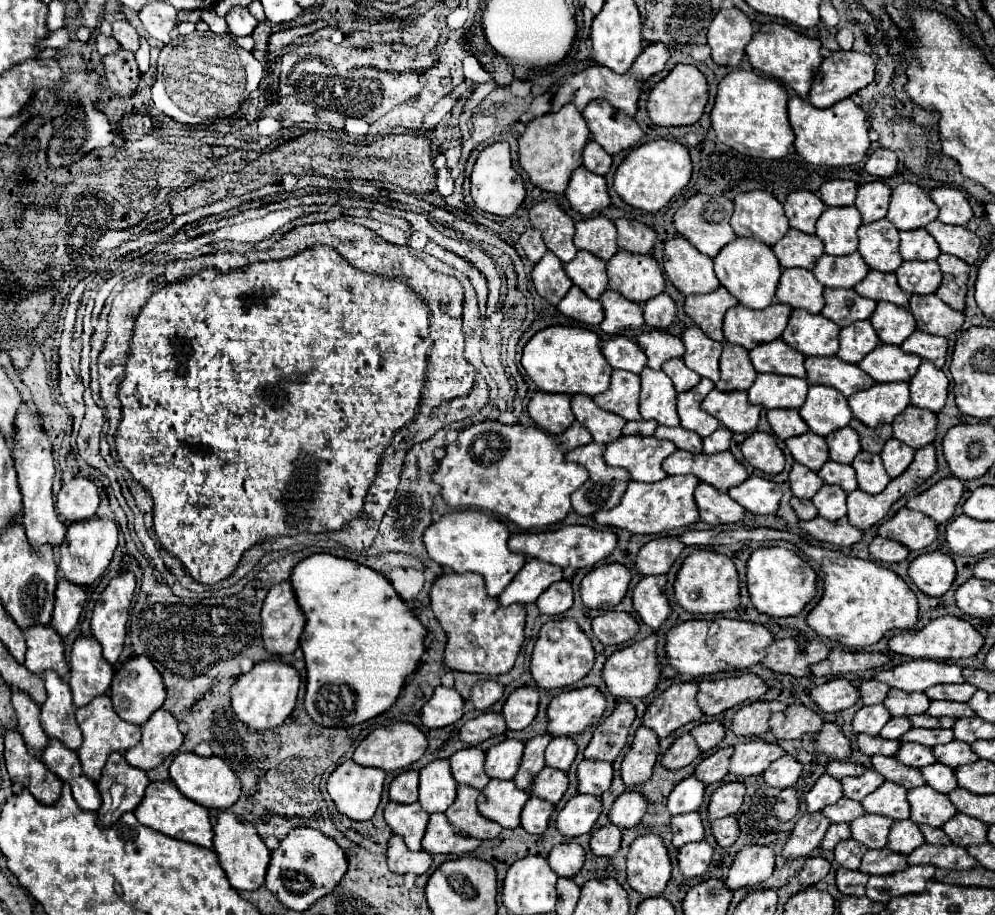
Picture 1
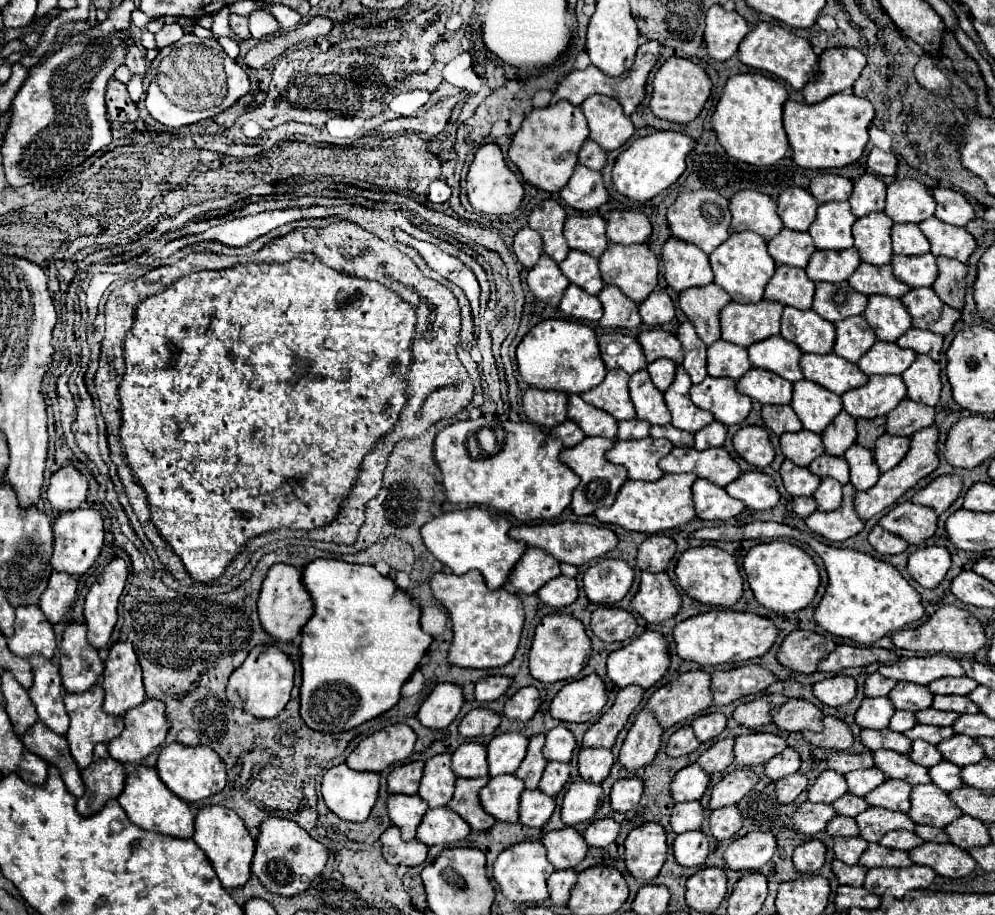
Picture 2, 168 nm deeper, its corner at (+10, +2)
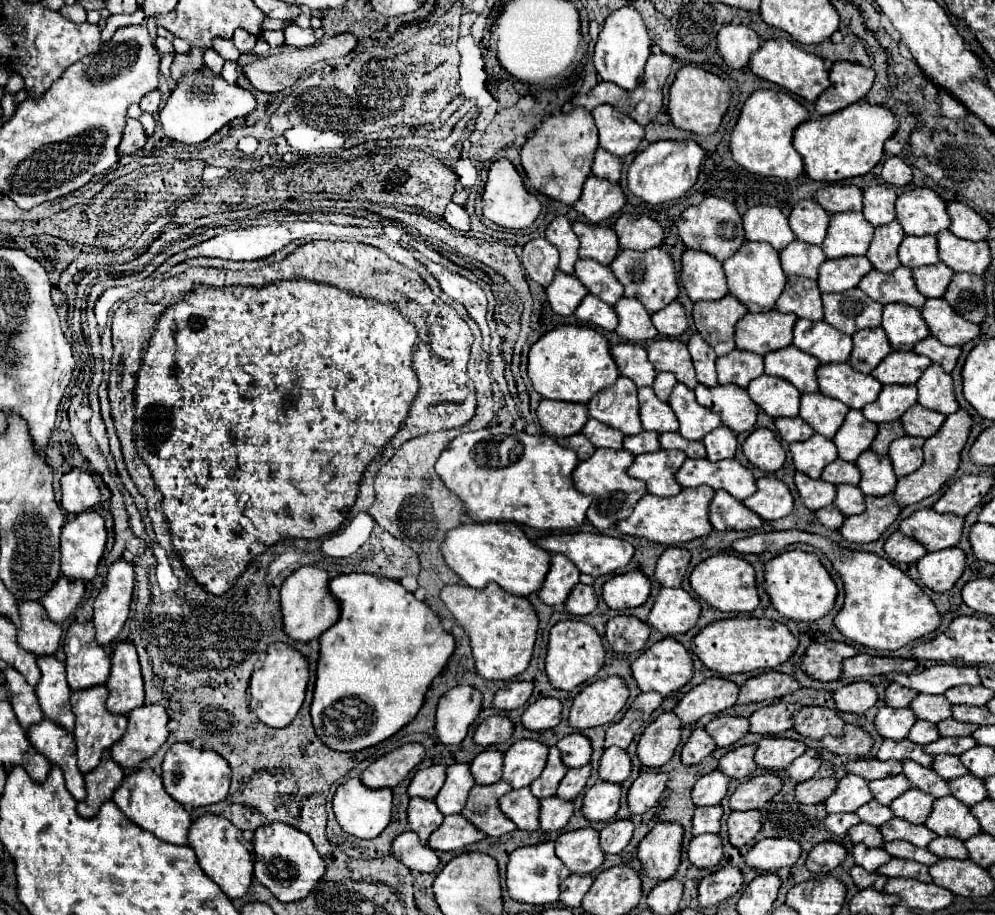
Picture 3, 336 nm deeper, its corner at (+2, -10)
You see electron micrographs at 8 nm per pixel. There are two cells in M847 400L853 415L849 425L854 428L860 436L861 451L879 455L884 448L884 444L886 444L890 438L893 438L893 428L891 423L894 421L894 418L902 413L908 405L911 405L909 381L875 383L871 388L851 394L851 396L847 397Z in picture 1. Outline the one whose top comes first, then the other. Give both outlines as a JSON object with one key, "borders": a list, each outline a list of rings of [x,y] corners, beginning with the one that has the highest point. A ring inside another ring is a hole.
{"borders":[[[[909,381],[875,383],[871,388],[851,394],[847,400],[853,417],[863,424],[869,425],[870,428],[891,424],[898,414],[911,405]]],[[[852,418],[849,423],[860,436],[861,451],[871,452],[871,454],[880,454],[884,444],[893,438],[893,428],[891,424],[882,424],[870,428],[869,425],[863,424],[857,418]]]]}

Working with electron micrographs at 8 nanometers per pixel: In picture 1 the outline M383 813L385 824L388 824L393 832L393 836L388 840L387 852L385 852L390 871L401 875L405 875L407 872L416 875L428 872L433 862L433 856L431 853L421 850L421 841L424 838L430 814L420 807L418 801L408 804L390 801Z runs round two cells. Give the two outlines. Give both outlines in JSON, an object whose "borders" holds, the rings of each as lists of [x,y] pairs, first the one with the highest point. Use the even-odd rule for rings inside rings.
{"borders":[[[[390,801],[383,813],[385,824],[390,826],[393,834],[402,836],[409,850],[421,850],[430,814],[420,807],[418,801],[408,804]]],[[[393,834],[387,845],[387,866],[395,874],[405,875],[407,872],[421,875],[428,872],[433,856],[425,850],[414,852],[409,850],[402,836]]]]}

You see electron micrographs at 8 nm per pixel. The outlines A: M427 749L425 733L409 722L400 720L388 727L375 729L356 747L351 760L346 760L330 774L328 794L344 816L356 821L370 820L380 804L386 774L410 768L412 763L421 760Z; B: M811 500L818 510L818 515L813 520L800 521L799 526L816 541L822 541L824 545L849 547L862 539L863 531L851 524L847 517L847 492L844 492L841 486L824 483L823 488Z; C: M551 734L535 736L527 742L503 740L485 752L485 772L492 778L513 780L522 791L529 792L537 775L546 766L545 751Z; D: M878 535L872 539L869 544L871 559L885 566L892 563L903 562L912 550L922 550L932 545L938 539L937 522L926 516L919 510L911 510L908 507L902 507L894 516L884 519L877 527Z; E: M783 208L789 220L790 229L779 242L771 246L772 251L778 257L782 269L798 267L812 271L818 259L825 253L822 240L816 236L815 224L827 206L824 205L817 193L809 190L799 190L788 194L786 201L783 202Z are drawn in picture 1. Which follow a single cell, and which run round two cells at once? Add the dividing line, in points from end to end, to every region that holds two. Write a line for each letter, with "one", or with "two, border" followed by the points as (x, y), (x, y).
A: two, border (351, 759), (361, 765), (378, 767), (387, 772)
B: two, border (818, 515), (830, 520), (846, 516)
C: two, border (525, 742), (523, 754), (513, 779)
D: two, border (878, 535), (895, 539), (910, 551)
E: two, border (790, 228), (793, 227), (806, 233), (815, 234)

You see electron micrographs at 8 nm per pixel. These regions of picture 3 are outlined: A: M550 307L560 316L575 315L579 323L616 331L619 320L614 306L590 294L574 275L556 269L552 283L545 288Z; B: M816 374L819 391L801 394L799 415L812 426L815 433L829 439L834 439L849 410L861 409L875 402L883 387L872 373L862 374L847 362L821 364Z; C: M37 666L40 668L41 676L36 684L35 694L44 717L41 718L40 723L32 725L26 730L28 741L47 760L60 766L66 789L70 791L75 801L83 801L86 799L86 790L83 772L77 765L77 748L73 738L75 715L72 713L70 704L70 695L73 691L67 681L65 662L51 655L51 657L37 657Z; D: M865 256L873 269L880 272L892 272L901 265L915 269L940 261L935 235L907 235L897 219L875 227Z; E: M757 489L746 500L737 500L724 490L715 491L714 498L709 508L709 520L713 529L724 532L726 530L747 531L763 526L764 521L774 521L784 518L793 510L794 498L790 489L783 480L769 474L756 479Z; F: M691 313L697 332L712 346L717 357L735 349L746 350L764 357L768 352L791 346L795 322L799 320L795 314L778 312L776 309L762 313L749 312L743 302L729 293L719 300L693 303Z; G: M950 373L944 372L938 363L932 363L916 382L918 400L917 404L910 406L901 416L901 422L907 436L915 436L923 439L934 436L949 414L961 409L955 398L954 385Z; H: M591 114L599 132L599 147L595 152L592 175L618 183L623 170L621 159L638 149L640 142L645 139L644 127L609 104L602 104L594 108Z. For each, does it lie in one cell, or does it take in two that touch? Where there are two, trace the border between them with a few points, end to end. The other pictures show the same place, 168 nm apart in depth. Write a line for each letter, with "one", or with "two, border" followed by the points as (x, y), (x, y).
A: two, border (589, 293), (579, 303), (574, 311), (575, 314)
B: two, border (818, 391), (830, 397), (835, 397), (851, 408)
C: two, border (44, 717), (52, 719), (72, 733)
D: two, border (907, 235), (897, 248), (897, 255), (901, 264)
E: two, border (743, 501), (753, 510), (763, 521)
F: two, border (748, 312), (734, 326), (734, 345), (736, 348)
G: two, border (917, 403), (930, 409), (935, 409), (946, 417)
H: two, border (599, 147), (601, 146), (621, 158)

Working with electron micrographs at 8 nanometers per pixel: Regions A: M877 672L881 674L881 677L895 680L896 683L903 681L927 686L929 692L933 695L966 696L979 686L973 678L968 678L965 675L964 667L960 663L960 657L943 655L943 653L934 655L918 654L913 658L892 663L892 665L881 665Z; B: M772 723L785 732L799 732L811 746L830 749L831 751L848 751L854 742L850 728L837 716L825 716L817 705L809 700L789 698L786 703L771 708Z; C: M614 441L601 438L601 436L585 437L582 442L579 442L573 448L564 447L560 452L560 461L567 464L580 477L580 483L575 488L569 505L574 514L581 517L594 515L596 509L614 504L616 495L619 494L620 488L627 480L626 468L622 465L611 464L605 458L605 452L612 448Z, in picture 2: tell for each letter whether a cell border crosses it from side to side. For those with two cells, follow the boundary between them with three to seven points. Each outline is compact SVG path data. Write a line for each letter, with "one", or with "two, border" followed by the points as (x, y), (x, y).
A: two, border (965, 675), (939, 677), (926, 685)
B: two, border (824, 715), (821, 720), (822, 728), (820, 731), (805, 729), (801, 733)
C: one

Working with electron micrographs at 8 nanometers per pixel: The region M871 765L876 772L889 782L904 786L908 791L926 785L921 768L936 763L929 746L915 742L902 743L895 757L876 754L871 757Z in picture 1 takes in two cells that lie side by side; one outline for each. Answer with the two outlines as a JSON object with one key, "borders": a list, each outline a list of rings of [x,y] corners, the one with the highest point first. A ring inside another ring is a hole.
{"borders":[[[[915,742],[902,743],[902,747],[898,749],[898,754],[895,755],[895,758],[902,764],[919,769],[930,766],[930,764],[934,764],[937,761],[929,746],[923,746]]],[[[876,754],[871,757],[871,761],[873,769],[882,777],[889,782],[904,786],[908,791],[926,785],[926,779],[922,775],[921,769],[902,764],[895,757]]]]}

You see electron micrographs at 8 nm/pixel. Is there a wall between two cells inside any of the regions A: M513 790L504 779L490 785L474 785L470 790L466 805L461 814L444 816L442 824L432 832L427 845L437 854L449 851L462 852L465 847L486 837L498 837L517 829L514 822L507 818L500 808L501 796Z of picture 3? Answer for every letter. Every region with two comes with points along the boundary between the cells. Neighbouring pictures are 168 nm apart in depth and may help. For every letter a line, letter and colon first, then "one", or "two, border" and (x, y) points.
A: two, border (461, 815), (474, 825), (487, 836)

